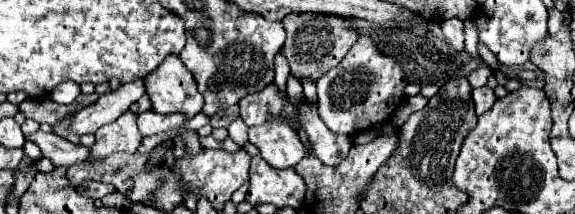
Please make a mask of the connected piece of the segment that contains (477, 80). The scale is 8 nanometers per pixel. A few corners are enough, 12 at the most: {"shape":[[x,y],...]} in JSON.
{"shape":[[485,66],[471,72],[467,80],[473,88],[485,86],[489,72]]}

